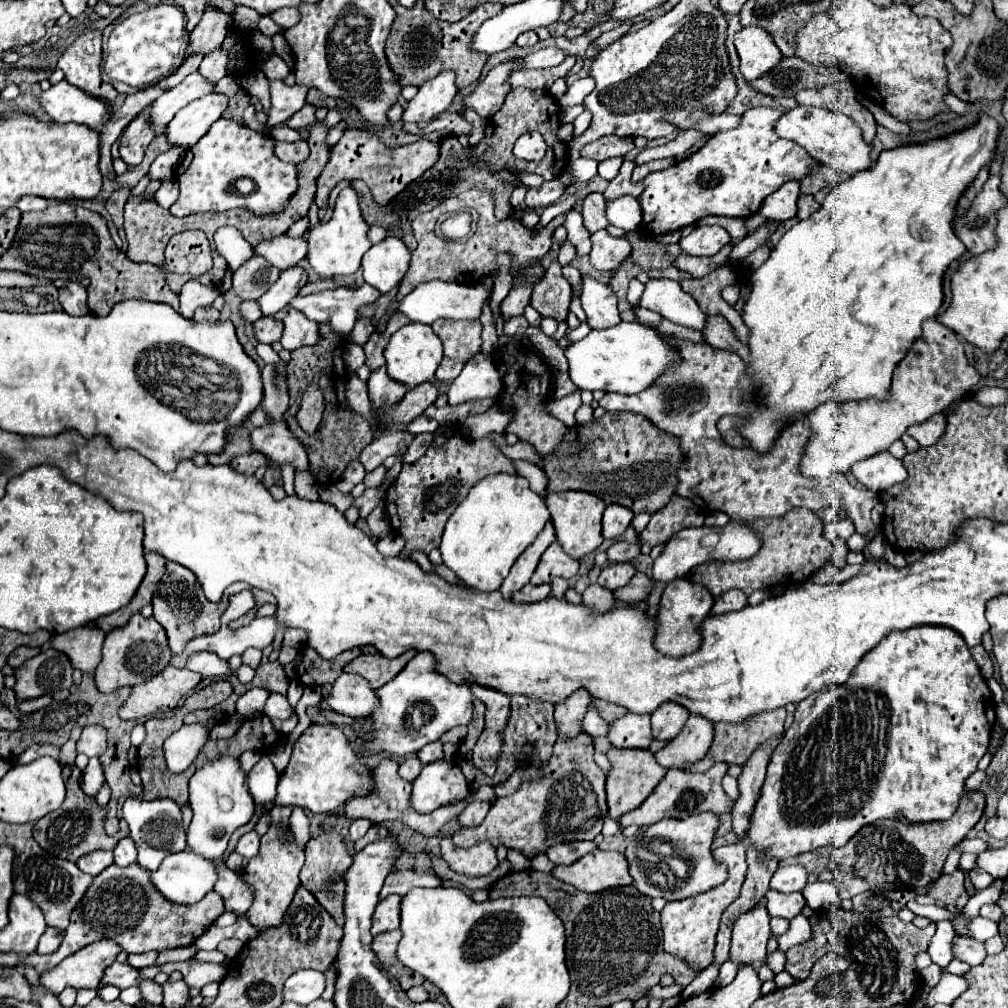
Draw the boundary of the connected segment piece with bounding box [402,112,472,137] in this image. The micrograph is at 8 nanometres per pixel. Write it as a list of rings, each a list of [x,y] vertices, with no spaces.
[[[443,112],[438,119],[435,119],[427,128],[421,129],[418,124],[415,127],[403,127],[402,129],[410,134],[424,135],[434,131],[445,129],[450,135],[460,136],[461,134],[469,135],[471,125],[459,113]]]

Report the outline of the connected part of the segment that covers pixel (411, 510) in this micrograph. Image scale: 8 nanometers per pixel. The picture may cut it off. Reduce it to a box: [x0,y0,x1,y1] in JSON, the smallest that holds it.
[386,434,516,556]

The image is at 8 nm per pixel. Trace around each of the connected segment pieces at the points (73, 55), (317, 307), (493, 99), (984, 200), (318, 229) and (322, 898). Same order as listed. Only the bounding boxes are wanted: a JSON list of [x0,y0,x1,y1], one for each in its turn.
[[58,32,118,106],[290,284,380,342],[462,58,522,120],[952,176,1006,256],[308,188,372,278],[300,830,352,926]]

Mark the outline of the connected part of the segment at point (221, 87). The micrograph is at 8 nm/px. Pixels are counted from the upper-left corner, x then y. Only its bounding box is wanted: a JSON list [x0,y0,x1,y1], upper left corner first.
[214,75,240,98]

